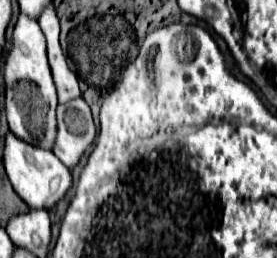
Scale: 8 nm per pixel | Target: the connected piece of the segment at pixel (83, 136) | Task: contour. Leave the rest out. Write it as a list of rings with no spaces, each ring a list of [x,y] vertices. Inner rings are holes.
[[[84,99],[58,105],[58,137],[54,143],[54,155],[68,167],[74,169],[80,163],[84,151],[94,143],[96,127],[92,121],[90,107]],[[72,109],[72,131],[68,125],[68,115]]]

